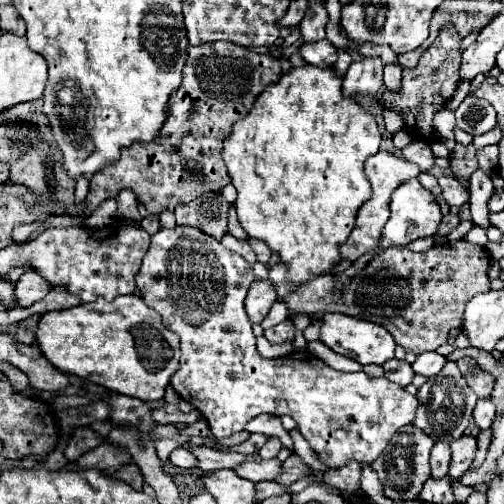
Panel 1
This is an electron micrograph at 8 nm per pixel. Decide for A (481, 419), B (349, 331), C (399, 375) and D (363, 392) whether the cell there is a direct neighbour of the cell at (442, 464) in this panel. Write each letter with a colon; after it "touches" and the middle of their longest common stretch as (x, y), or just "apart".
A: apart
B: apart
C: apart
D: apart

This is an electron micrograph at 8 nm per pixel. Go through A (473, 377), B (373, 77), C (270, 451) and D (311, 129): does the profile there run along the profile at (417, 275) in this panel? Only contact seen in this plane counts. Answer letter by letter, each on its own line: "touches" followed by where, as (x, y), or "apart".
A: apart
B: apart
C: apart
D: touches (315, 276)

